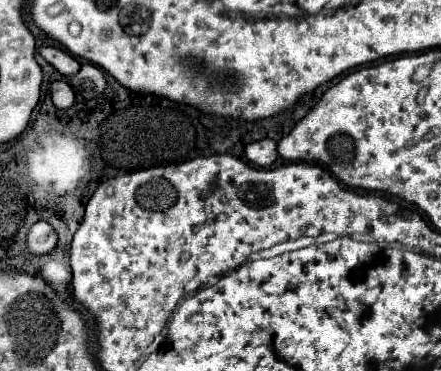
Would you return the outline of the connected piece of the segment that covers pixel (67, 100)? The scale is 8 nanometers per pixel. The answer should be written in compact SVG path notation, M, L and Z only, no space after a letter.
M55 81L51 83L51 99L57 109L69 109L75 101L75 95L65 81Z

